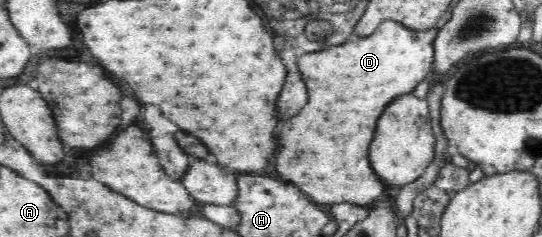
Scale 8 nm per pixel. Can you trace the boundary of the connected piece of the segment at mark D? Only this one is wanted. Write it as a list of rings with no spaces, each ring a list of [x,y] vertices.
[[[387,20],[382,21],[370,36],[350,38],[339,46],[298,57],[299,70],[308,86],[310,100],[300,110],[300,114],[278,126],[278,142],[282,144],[282,150],[276,158],[276,172],[306,192],[312,203],[324,206],[340,203],[361,205],[378,200],[383,195],[384,184],[374,172],[368,152],[370,136],[374,136],[370,134],[374,132],[374,120],[379,119],[382,104],[386,104],[386,100],[400,95],[412,95],[420,82],[433,72],[434,39],[438,31],[411,30],[403,24]]]

